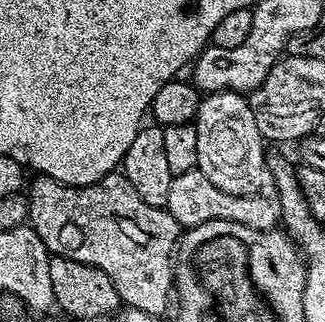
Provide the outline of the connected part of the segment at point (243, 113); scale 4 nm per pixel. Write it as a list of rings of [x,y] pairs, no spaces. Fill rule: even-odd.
[[[216,90],[208,93],[200,101],[197,111],[197,131],[194,148],[198,154],[197,168],[209,180],[209,184],[217,184],[221,192],[230,194],[258,195],[263,185],[269,182],[269,154],[263,151],[265,139],[257,128],[257,120],[253,116],[248,99],[242,93],[232,90]]]

